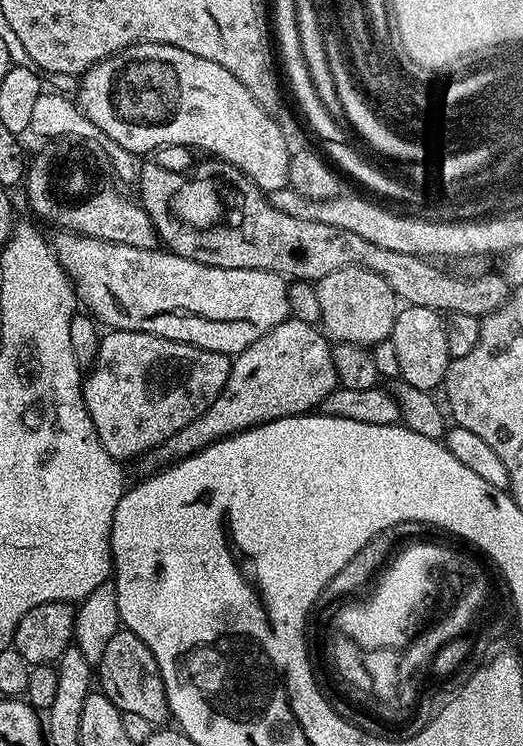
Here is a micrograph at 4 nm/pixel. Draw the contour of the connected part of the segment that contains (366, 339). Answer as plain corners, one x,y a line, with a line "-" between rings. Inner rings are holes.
350,267
326,274
326,278
315,281
314,287
318,294
320,324
329,341
373,346
391,337
398,297
386,278
365,268

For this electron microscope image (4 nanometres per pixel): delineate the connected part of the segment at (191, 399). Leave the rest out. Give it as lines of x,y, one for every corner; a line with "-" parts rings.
108,330
101,335
96,361
90,366
92,372
83,377
84,405
98,430
102,446
118,462
131,456
140,456
144,451
155,450
162,441
170,438
182,426
194,422
218,398
226,386
226,378
232,369
232,360
227,352
215,352
177,340
167,340
145,332
118,332

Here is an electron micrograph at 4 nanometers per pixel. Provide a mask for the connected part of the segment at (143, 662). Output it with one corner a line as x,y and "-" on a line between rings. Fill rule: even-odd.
121,628
105,647
98,665
98,684
104,695
110,698
124,713
140,715
154,726
168,722
168,699
165,684
149,647
132,631
-
101,684
101,685
100,685

